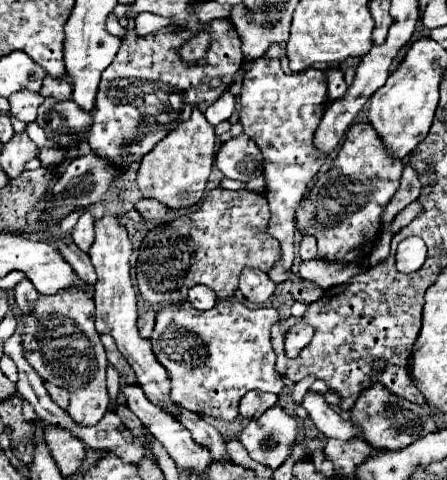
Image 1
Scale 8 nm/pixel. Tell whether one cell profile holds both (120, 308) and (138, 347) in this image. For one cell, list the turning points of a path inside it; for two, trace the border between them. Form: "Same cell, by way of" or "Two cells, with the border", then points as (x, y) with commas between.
Same cell, by way of (127, 327)

